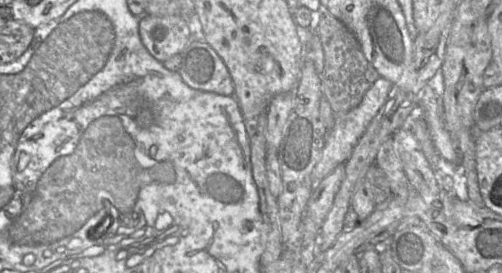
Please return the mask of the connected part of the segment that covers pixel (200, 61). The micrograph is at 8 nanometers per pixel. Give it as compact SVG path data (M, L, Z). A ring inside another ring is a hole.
M193 39L181 53L179 74L192 88L233 95L234 83L222 58L205 41Z

